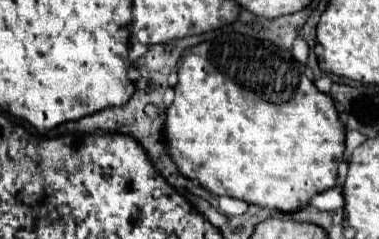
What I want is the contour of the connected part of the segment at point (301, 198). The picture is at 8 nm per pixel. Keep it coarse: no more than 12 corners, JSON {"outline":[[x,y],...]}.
{"outline":[[222,34],[182,54],[166,144],[216,196],[296,212],[346,126],[306,66]]}

